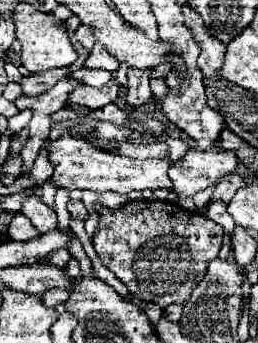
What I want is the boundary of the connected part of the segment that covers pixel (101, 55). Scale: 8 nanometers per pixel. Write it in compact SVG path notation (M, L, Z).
M100 43L94 45L90 57L86 59L84 67L98 67L98 69L108 69L110 72L115 72L119 66L119 62L115 57L112 57L106 49L102 49Z

